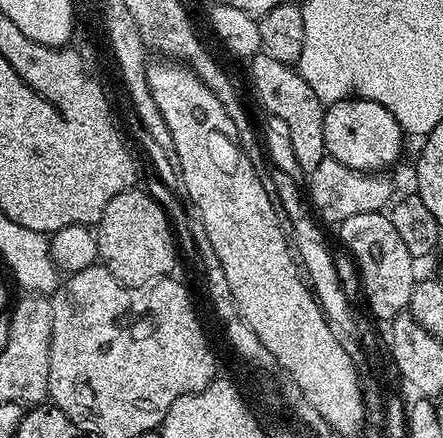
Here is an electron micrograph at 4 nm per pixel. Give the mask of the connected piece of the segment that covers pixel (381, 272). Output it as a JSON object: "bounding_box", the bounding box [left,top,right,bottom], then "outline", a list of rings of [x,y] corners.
{"bounding_box":[339,212,415,322],"outline":[[[385,212],[355,214],[339,226],[341,240],[349,247],[351,255],[357,259],[357,268],[361,271],[361,284],[365,287],[365,296],[369,299],[369,308],[385,322],[392,321],[408,309],[411,290],[415,283],[413,264],[415,257],[399,238],[395,226],[391,226]]]}

